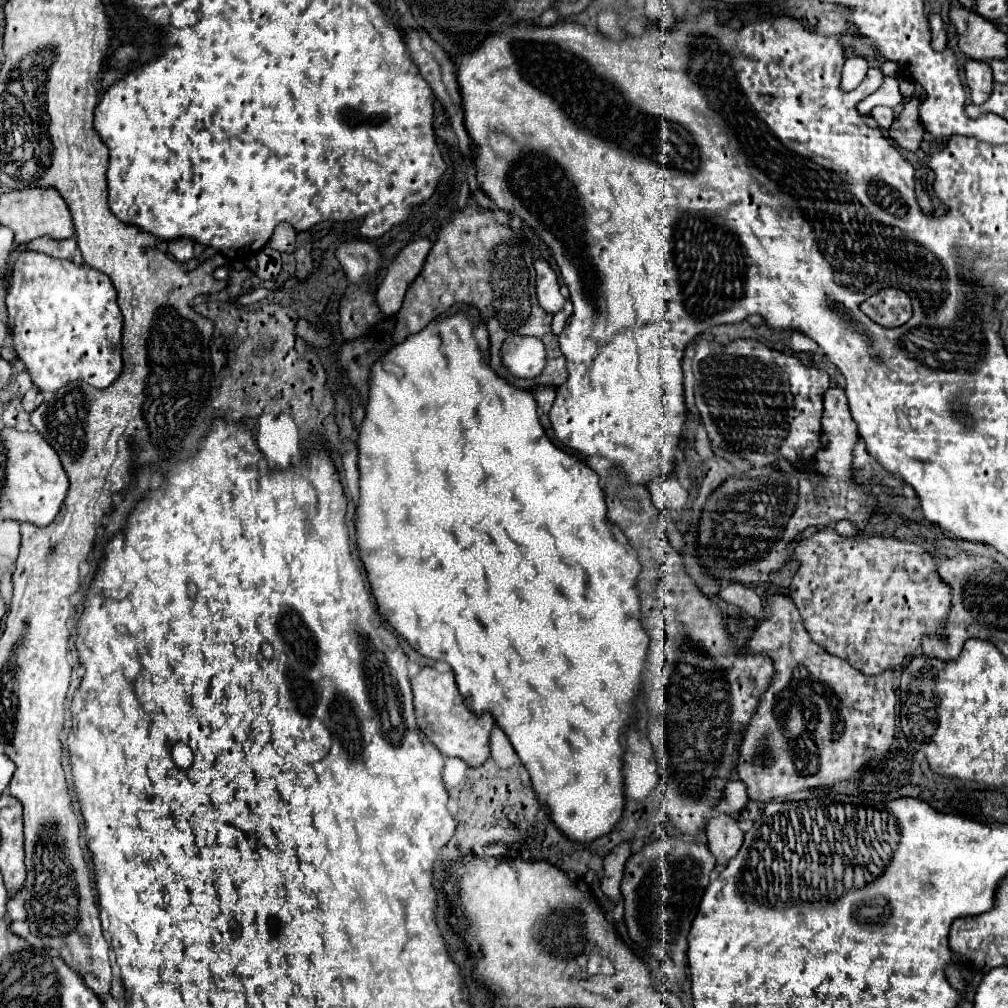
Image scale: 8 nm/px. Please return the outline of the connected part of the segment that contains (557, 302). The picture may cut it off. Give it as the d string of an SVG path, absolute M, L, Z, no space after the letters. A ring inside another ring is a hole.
M536 260L534 268L536 268L536 296L538 296L540 306L548 314L560 312L566 300L560 294L560 286L558 286L554 270L544 260Z

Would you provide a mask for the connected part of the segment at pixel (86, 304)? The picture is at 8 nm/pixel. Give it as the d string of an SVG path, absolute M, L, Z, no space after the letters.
M20 252L8 286L6 310L12 326L12 348L42 392L56 392L72 380L106 388L120 376L122 312L108 276L86 264L76 266L42 252Z

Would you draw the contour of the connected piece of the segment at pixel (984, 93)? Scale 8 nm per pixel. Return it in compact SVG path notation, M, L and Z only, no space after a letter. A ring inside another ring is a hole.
M966 58L964 72L970 88L971 102L976 105L984 104L984 100L988 100L988 92L992 90L992 82L994 82L988 62Z

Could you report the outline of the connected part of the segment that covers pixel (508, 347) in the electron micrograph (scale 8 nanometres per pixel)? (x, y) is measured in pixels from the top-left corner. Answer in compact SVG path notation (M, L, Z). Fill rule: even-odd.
M508 336L504 348L500 350L502 364L516 378L534 378L540 376L546 366L546 350L538 338L530 336Z

